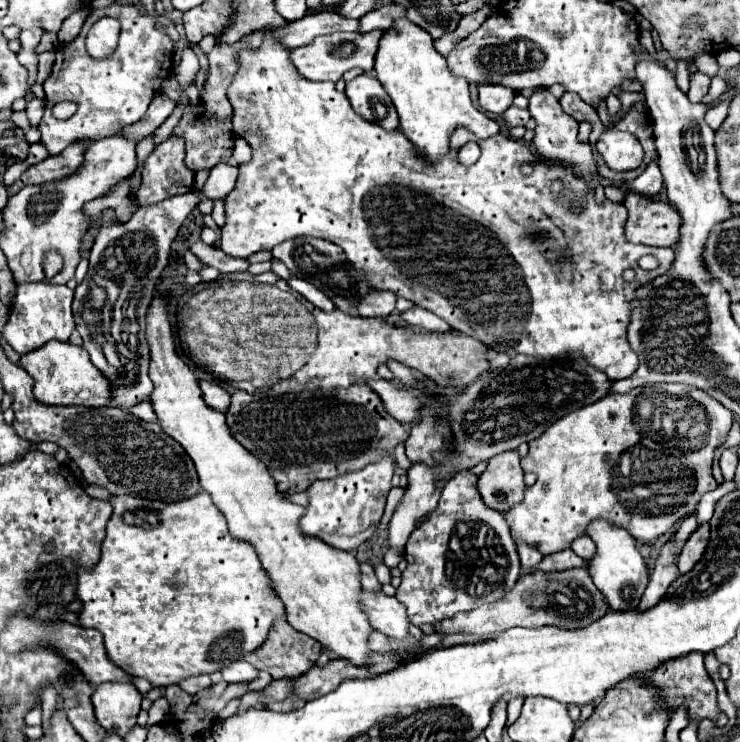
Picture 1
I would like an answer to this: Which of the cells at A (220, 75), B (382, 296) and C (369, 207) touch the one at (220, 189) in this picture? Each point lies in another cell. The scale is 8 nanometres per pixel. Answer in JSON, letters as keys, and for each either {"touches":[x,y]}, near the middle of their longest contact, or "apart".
{"A":{"touches":[217,164]},"B":"apart","C":{"touches":[235,182]}}

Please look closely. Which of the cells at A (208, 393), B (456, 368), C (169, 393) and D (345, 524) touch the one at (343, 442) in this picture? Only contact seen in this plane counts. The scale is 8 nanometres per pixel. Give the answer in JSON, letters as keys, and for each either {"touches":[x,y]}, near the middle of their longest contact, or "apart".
{"A":{"touches":[229,404]},"B":{"touches":[342,387]},"C":{"touches":[251,453]},"D":{"touches":[348,472]}}

